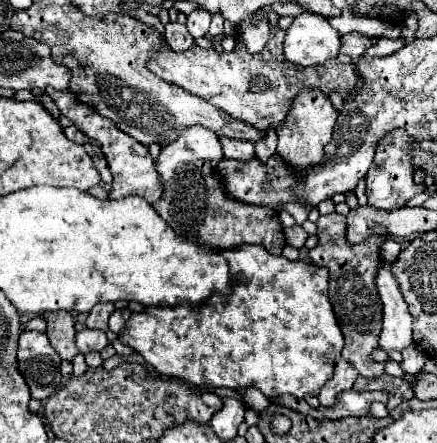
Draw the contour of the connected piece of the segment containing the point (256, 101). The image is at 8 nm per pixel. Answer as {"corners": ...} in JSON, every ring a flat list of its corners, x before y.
{"corners":[[283,31,271,37,261,53,251,55,245,43,239,39,231,53,217,53,215,49,201,49,193,45,191,49,177,53,167,43,155,51,147,67,157,77,183,87,187,93,203,97,211,105,219,107,227,115,245,121,257,129,277,127,285,119,293,97,301,89,321,89,323,93,337,91,341,95,351,95,357,85,355,65,343,65,339,61,327,61,325,65,299,67,283,59]]}

